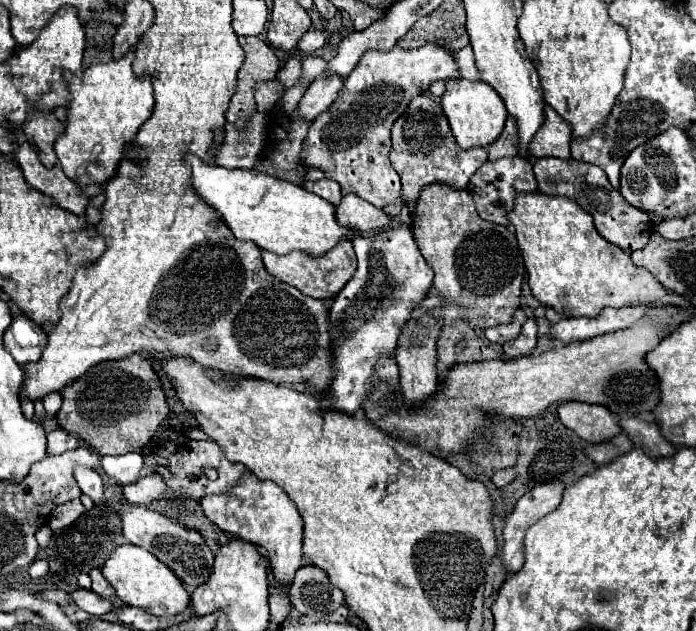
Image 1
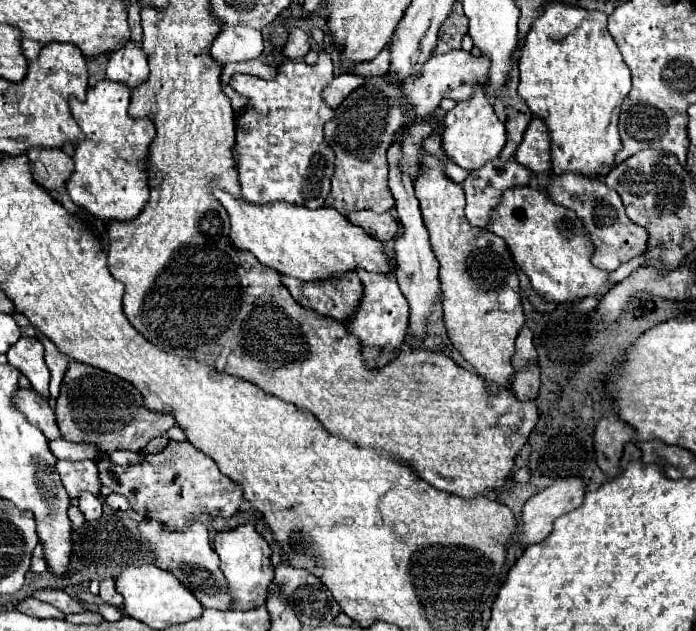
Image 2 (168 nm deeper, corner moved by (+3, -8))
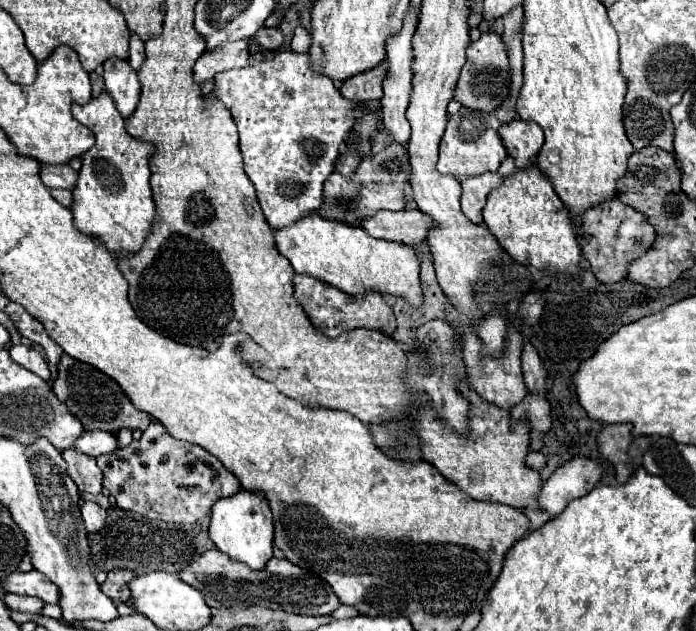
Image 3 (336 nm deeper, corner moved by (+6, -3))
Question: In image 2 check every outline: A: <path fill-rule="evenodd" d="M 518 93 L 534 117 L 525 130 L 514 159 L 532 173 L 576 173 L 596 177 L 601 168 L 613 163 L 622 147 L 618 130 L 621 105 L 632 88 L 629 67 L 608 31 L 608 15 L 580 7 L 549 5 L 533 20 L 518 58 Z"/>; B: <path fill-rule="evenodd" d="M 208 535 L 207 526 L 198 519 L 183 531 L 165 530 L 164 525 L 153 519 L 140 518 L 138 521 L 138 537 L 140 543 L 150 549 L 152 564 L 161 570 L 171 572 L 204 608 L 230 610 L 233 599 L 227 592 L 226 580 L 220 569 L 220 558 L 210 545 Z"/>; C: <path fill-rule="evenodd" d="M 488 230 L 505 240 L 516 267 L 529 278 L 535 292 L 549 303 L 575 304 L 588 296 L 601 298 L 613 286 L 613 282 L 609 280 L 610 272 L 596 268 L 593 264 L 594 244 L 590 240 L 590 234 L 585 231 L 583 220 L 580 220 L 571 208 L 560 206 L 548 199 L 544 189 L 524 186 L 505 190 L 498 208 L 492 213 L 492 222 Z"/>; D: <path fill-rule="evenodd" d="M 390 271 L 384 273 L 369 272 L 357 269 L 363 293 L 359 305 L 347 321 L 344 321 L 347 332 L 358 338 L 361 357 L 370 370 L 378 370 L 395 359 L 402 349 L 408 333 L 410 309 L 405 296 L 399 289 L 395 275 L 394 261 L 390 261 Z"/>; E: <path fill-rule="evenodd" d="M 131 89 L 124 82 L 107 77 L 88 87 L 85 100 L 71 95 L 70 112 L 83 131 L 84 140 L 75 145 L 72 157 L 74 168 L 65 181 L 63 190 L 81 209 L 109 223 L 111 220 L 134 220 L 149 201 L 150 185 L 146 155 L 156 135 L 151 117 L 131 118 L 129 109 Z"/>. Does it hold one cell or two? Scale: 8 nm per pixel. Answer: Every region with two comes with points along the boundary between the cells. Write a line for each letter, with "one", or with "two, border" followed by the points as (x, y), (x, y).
A: two, border (534, 117), (537, 116), (544, 122), (550, 135), (552, 172)
B: one
C: one
D: one
E: one

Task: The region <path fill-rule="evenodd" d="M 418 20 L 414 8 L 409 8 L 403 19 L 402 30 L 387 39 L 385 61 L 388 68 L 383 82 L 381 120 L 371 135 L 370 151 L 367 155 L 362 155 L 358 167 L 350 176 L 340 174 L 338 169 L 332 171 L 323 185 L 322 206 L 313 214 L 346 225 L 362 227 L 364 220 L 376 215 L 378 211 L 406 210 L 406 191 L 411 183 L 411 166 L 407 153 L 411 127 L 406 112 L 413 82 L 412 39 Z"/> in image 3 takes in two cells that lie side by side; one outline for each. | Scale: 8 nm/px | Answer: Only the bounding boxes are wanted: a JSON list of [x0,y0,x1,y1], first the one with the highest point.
[[381,8,419,147],[313,122,411,227]]

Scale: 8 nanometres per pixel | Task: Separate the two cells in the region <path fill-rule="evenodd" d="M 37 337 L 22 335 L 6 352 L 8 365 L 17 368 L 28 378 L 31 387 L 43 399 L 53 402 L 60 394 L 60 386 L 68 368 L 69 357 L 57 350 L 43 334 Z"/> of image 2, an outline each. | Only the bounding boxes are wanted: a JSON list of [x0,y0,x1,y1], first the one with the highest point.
[[37,334,69,400],[6,335,50,399]]

